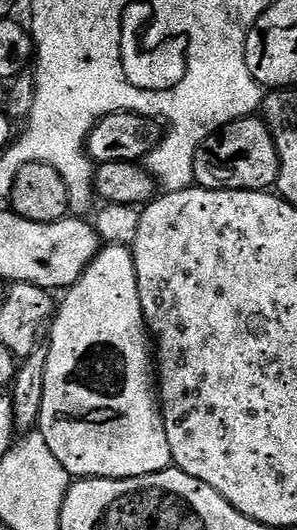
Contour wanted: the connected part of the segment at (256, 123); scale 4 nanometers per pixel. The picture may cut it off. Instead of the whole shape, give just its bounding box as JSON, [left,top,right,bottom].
[194,115,280,192]

